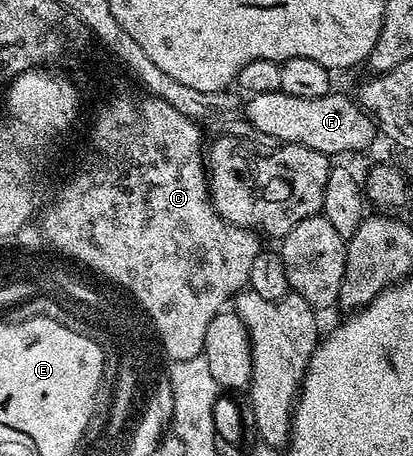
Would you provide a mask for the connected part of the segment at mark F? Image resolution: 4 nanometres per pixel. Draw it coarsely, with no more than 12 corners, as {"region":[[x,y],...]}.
{"region":[[329,93],[251,96],[256,131],[329,157],[364,151],[375,119]]}

